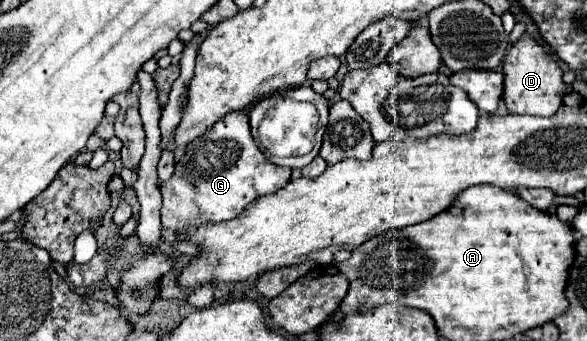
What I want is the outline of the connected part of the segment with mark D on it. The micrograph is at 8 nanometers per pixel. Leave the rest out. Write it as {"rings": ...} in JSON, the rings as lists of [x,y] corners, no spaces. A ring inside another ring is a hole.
{"rings":[[[524,34],[506,54],[504,60],[504,104],[510,114],[530,114],[550,118],[562,106],[562,96],[566,94],[566,84],[562,82],[562,70],[544,48]]]}

